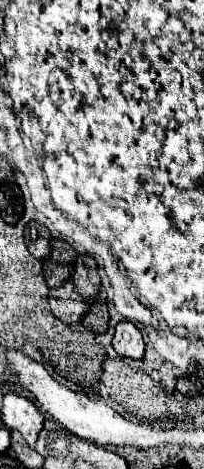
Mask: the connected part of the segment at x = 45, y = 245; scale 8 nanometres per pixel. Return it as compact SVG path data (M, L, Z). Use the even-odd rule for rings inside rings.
M31 223L27 225L24 231L25 243L27 243L27 249L37 257L37 259L45 259L49 255L49 241L51 241L51 233L39 225L39 223ZM35 227L37 229L37 239L31 239L31 233L29 229Z

